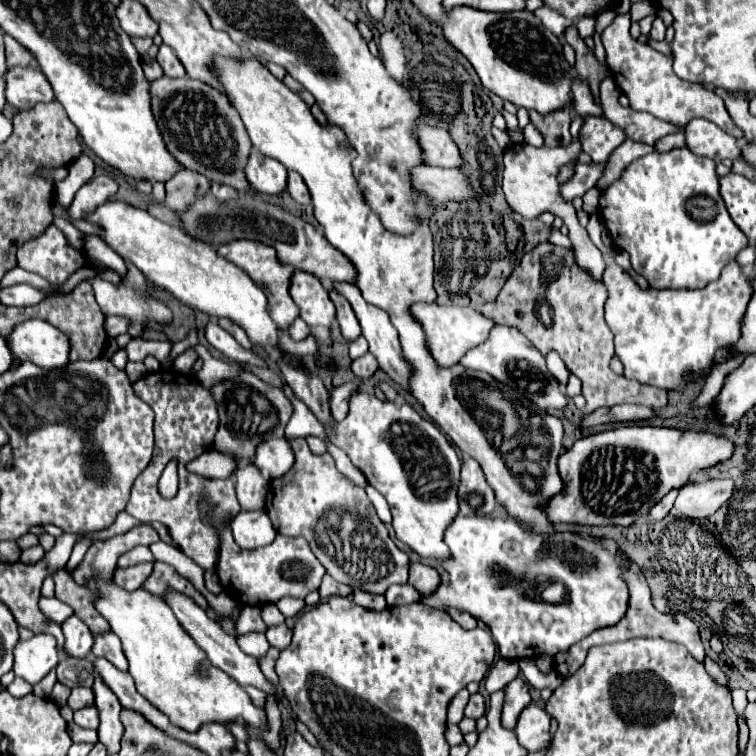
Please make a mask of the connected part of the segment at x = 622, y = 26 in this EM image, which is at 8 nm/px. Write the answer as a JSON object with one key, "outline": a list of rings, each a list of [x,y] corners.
{"outline":[[[616,14],[612,24],[604,30],[602,42],[608,56],[608,68],[622,90],[628,96],[630,106],[638,112],[650,112],[660,120],[674,122],[674,124],[688,124],[692,118],[706,118],[714,122],[718,128],[726,130],[726,134],[734,138],[742,138],[742,130],[738,130],[724,106],[724,100],[704,86],[692,86],[692,82],[684,82],[676,78],[672,70],[672,58],[664,56],[662,52],[654,50],[650,44],[640,44],[630,36],[630,14]]]}

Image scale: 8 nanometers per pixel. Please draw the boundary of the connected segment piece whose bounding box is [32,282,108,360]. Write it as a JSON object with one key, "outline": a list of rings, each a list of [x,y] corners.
{"outline":[[[80,282],[70,294],[64,296],[46,296],[42,302],[32,306],[38,318],[48,320],[52,326],[60,328],[72,340],[72,360],[94,360],[102,354],[102,346],[106,346],[108,336],[104,334],[104,316],[96,298],[92,294],[92,286],[88,282]]]}

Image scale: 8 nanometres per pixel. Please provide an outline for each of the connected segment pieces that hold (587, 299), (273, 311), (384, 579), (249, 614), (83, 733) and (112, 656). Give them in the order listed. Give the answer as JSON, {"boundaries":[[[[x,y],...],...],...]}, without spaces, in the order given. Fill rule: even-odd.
{"boundaries":[[[[544,242],[522,256],[520,266],[506,280],[496,302],[484,304],[480,312],[496,324],[514,324],[542,356],[556,350],[566,368],[582,380],[586,412],[614,404],[640,404],[654,410],[664,408],[668,402],[666,390],[628,380],[610,370],[608,364],[614,358],[614,342],[612,332],[604,322],[606,298],[608,292],[604,290],[604,284],[576,266],[572,248]],[[544,280],[550,282],[544,286]]],[[[246,238],[222,244],[218,248],[218,254],[228,258],[230,262],[234,262],[236,266],[240,266],[244,272],[248,272],[250,278],[266,290],[266,296],[268,296],[268,302],[270,302],[270,316],[280,326],[280,330],[286,330],[292,324],[292,320],[298,316],[298,306],[294,304],[294,300],[290,298],[290,292],[288,292],[290,280],[292,280],[292,274],[294,274],[296,268],[286,266],[280,260],[276,260],[276,250],[272,250],[272,246],[264,246],[264,242],[252,242],[252,240],[246,240]]],[[[288,438],[288,442],[296,458],[292,470],[272,480],[266,496],[266,514],[276,532],[306,538],[326,572],[352,590],[384,594],[392,584],[406,584],[410,560],[390,540],[364,488],[340,474],[328,452],[322,456],[312,454],[304,438]]],[[[244,606],[244,612],[236,624],[238,634],[250,634],[250,632],[266,632],[266,624],[260,618],[260,606]]],[[[72,722],[72,724],[68,724],[68,736],[72,738],[72,742],[92,742],[92,744],[96,744],[96,742],[98,742],[96,730],[80,728],[80,726],[76,726],[74,722]]],[[[102,634],[94,638],[94,648],[92,648],[94,656],[104,656],[106,660],[110,660],[118,670],[128,670],[128,660],[124,658],[124,650],[120,646],[120,640],[116,638],[116,634]]]]}

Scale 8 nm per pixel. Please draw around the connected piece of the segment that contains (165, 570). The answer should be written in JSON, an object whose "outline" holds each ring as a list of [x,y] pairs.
{"outline":[[[156,562],[154,564],[154,572],[150,574],[150,578],[142,584],[144,590],[156,594],[158,598],[164,600],[164,594],[172,588],[172,590],[178,590],[182,594],[188,594],[188,598],[192,598],[202,610],[208,610],[208,602],[206,598],[184,578],[180,576],[172,566],[168,564],[162,564],[162,562]]]}

